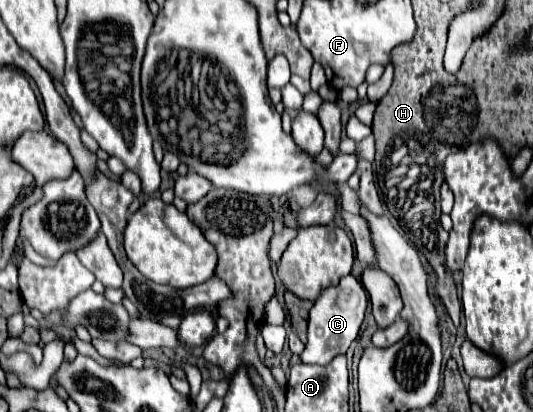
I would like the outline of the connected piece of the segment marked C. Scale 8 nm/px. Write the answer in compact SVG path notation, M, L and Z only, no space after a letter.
M344 276L338 286L324 288L320 296L316 298L314 306L310 308L308 316L308 342L304 352L300 354L300 360L304 364L328 364L334 356L346 354L348 346L356 340L358 330L364 320L364 312L368 306L366 290L362 288L360 280L350 276Z

